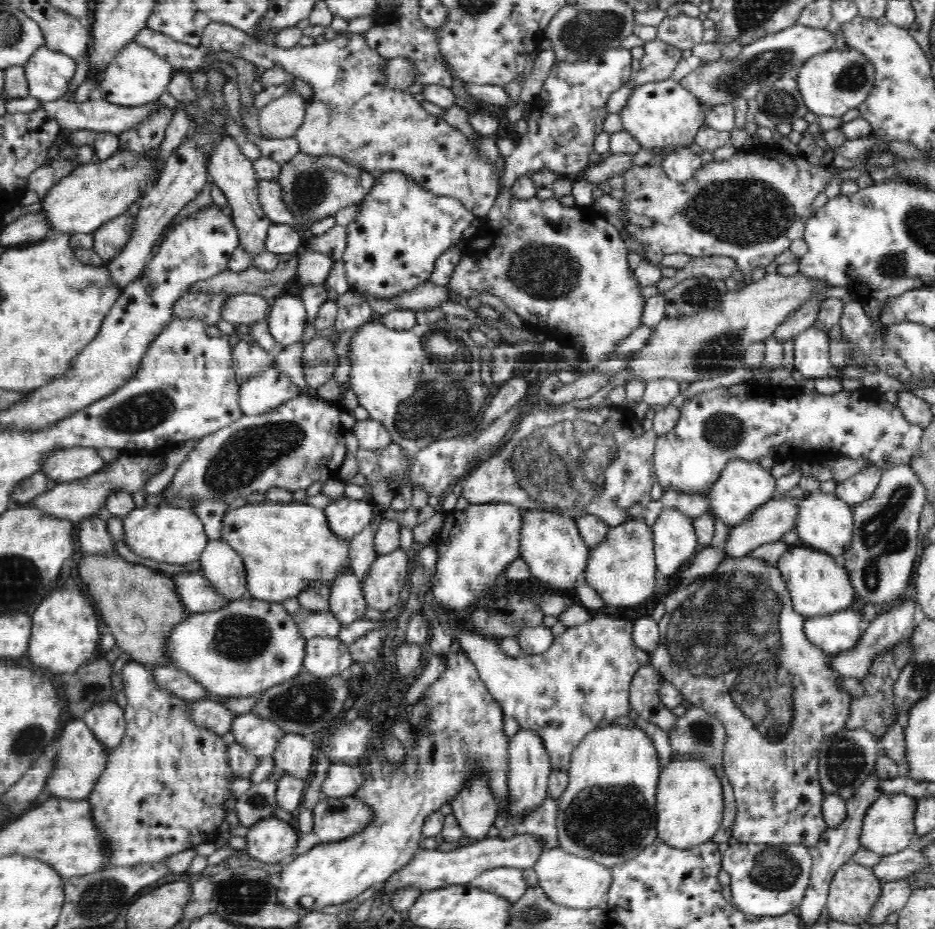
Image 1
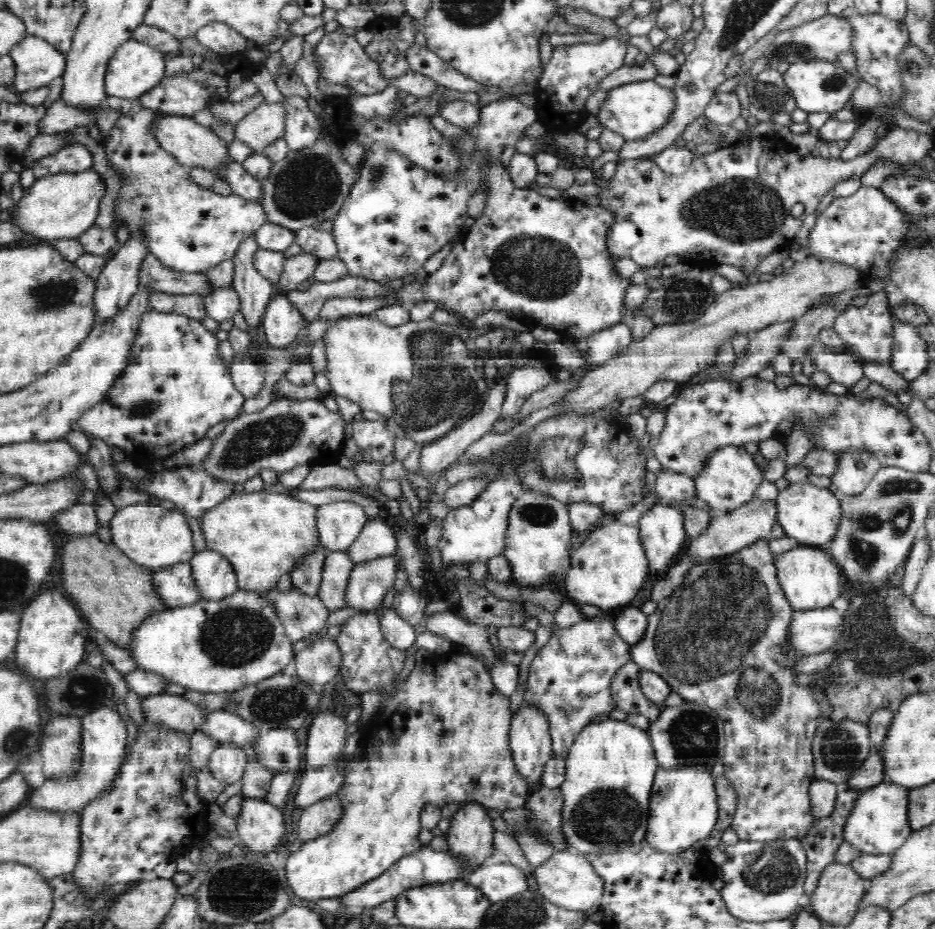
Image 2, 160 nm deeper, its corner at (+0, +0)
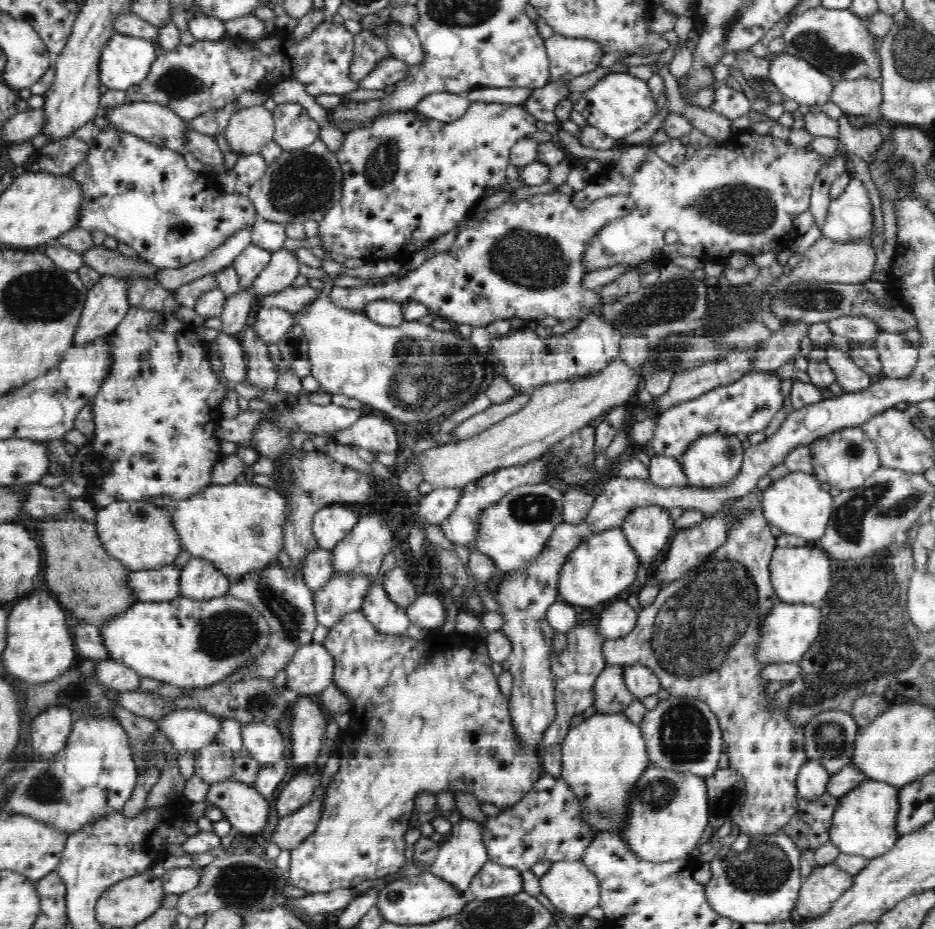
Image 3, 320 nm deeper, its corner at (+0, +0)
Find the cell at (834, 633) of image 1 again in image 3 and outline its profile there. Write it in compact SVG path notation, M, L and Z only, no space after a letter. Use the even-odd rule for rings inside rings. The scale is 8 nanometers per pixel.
M781 601L770 614L762 626L761 648L759 649L759 662L772 665L775 663L798 663L802 661L805 654L818 641L818 632L822 630L822 616L816 606L804 604L790 604Z

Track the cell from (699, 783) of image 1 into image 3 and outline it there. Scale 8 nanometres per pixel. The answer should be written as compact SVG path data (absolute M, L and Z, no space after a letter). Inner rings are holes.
M650 764L640 779L638 794L634 794L634 800L628 804L630 805L630 822L618 835L628 842L634 853L641 858L649 859L650 862L668 862L670 859L687 858L689 855L699 856L698 842L701 842L709 823L709 792L705 779L688 771L683 772L676 768L668 770L656 767L654 764Z

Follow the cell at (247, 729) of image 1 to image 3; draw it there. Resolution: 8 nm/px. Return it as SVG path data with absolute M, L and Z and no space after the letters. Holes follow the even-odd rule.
M178 709L157 722L157 732L166 736L177 752L196 752L216 738L222 728L222 721L222 718L199 709Z

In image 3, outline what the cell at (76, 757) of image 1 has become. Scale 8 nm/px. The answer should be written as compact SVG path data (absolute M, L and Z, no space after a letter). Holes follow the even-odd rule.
M48 707L31 722L32 746L36 756L44 761L54 760L54 756L64 749L72 732L74 720L66 707Z

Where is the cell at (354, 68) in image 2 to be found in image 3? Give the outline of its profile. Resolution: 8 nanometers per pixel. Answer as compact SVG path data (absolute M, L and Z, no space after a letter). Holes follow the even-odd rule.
M322 21L304 38L296 39L292 32L282 36L281 32L264 34L256 40L241 39L236 36L224 35L213 40L196 39L194 44L187 46L179 44L174 50L161 51L158 47L158 57L152 64L148 76L138 85L132 86L125 93L126 104L133 102L157 102L159 105L172 109L180 118L187 122L208 112L224 108L233 102L242 92L268 92L276 84L286 80L298 80L304 85L304 90L312 96L319 94L343 95L352 90L358 90L358 81L352 77L352 60L354 60L354 34L344 25L333 21ZM268 74L272 74L272 81L268 81Z

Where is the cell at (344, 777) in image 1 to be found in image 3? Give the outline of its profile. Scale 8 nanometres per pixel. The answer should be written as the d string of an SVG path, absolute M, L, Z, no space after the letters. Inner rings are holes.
M311 769L304 774L298 774L282 788L276 800L278 816L285 817L298 810L301 806L312 802L315 790L321 784L321 772Z

